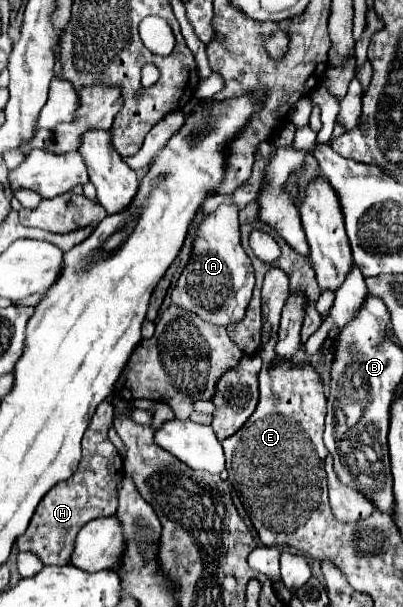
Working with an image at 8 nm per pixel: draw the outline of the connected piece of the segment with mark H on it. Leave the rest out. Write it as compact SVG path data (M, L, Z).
M113 395L105 398L89 422L83 438L83 458L77 472L71 478L55 484L43 496L43 502L39 502L39 510L35 510L27 532L17 538L19 550L31 550L41 558L43 564L69 562L75 548L75 534L83 528L83 524L93 518L111 516L117 510L117 488L123 480L123 458L107 438L107 430L113 424L113 399Z

